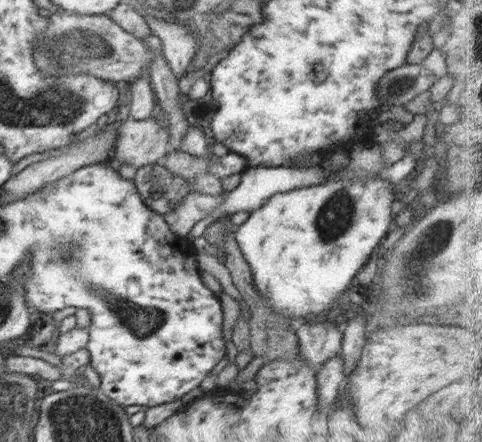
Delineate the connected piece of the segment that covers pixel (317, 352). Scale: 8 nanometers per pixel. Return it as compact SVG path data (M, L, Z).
M329 320L297 324L299 341L295 348L316 371L325 361L340 353L343 333L340 333L338 327L339 325Z

